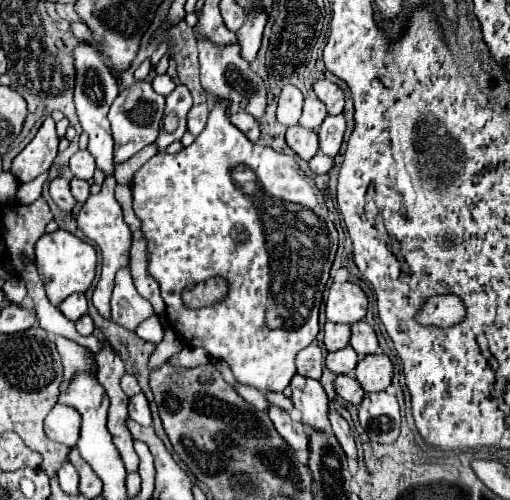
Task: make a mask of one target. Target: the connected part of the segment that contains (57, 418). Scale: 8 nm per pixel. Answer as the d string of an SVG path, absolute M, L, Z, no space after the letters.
M56 403L44 421L44 431L56 443L74 447L80 435L80 413L74 407Z

